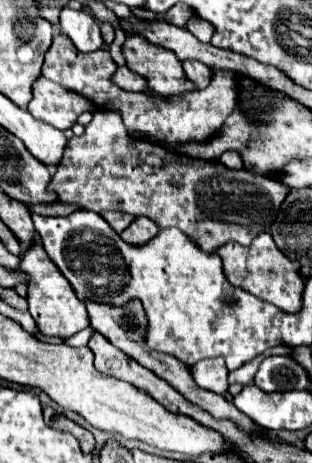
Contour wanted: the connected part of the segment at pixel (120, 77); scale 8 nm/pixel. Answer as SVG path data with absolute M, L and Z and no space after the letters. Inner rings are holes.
M119 66L115 70L113 82L117 82L117 86L121 86L123 90L133 90L133 92L141 92L145 88L143 78L137 76L135 72L131 72L127 66Z

